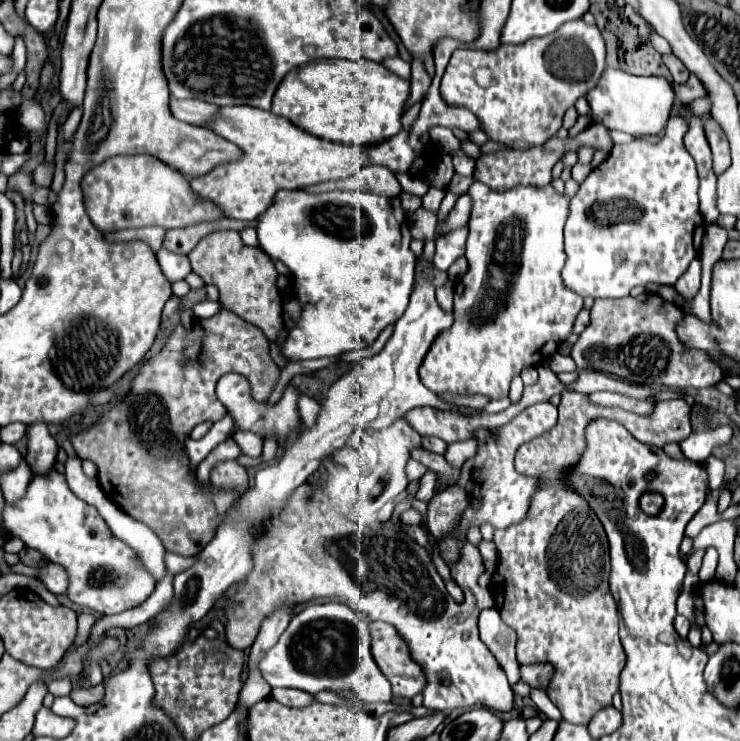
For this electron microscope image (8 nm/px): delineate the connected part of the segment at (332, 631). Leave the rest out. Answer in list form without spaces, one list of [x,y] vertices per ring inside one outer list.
[[[315,603],[305,607],[301,613],[293,615],[289,627],[283,631],[277,645],[271,647],[271,651],[267,651],[265,657],[261,659],[259,669],[263,677],[271,687],[293,687],[293,689],[307,691],[311,695],[319,691],[333,691],[333,693],[353,693],[363,703],[391,701],[391,685],[381,673],[381,669],[377,667],[377,663],[373,661],[371,639],[361,639],[359,643],[357,623],[359,623],[359,615],[353,613],[343,603]]]

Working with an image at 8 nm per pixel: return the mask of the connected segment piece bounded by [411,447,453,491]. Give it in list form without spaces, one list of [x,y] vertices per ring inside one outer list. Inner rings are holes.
[[[415,447],[415,451],[411,451],[411,457],[417,459],[417,461],[421,461],[427,469],[433,469],[433,471],[437,471],[437,473],[441,475],[441,479],[439,479],[439,483],[437,483],[437,491],[439,491],[443,485],[453,485],[453,483],[449,483],[449,465],[447,465],[447,461],[443,459],[443,455],[433,453],[433,451],[425,449],[425,447]]]

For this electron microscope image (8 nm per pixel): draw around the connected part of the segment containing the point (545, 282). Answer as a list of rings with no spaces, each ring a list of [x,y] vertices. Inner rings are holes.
[[[475,181],[467,195],[473,201],[467,239],[468,271],[456,283],[457,299],[453,307],[453,325],[435,337],[427,351],[419,377],[431,391],[451,391],[457,395],[487,395],[491,399],[505,397],[509,393],[511,377],[523,367],[535,367],[549,355],[553,355],[559,343],[567,341],[573,331],[577,313],[583,307],[583,299],[565,287],[561,269],[565,265],[563,249],[563,225],[567,219],[569,199],[559,195],[553,185],[545,187],[515,187],[507,193],[495,193],[487,185]]]

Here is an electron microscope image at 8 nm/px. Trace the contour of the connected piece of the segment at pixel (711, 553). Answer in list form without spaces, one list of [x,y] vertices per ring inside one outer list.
[[[707,547],[705,549],[705,557],[703,557],[703,565],[701,565],[701,571],[699,571],[701,581],[713,577],[715,569],[717,569],[717,549],[715,547]]]

